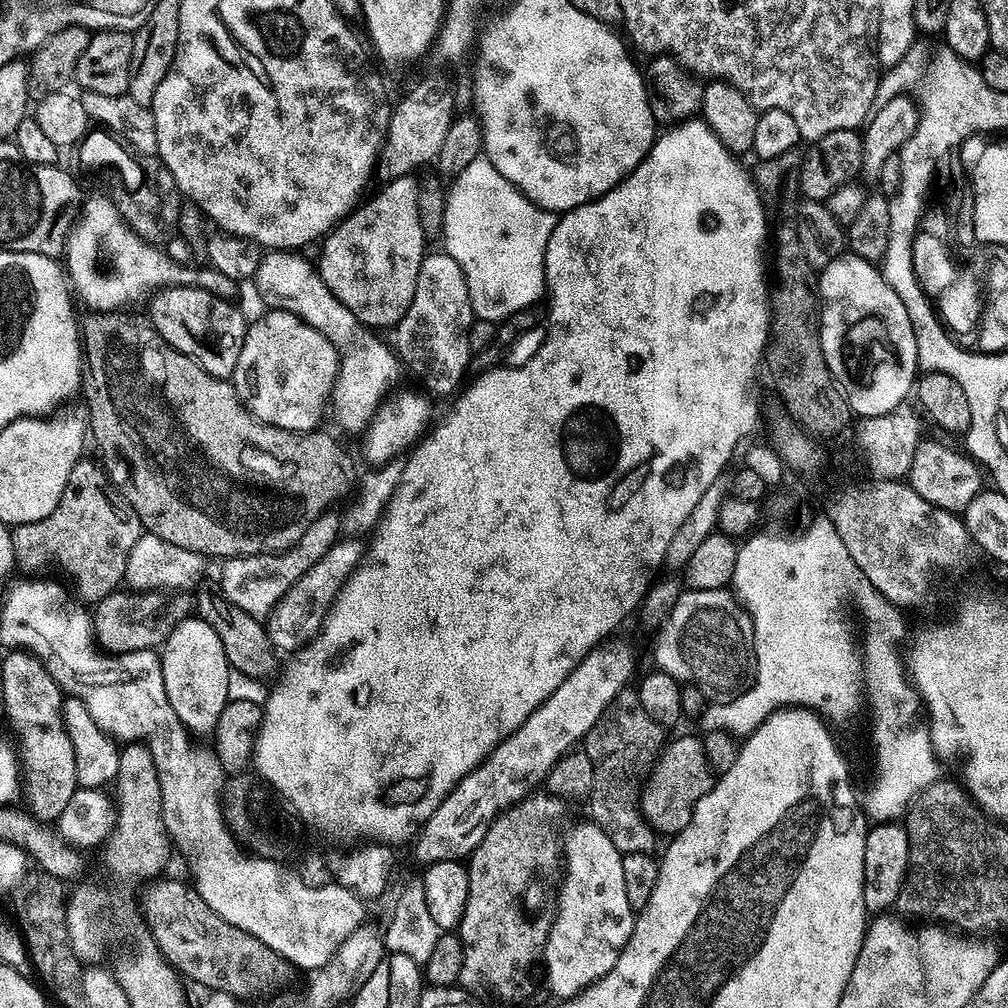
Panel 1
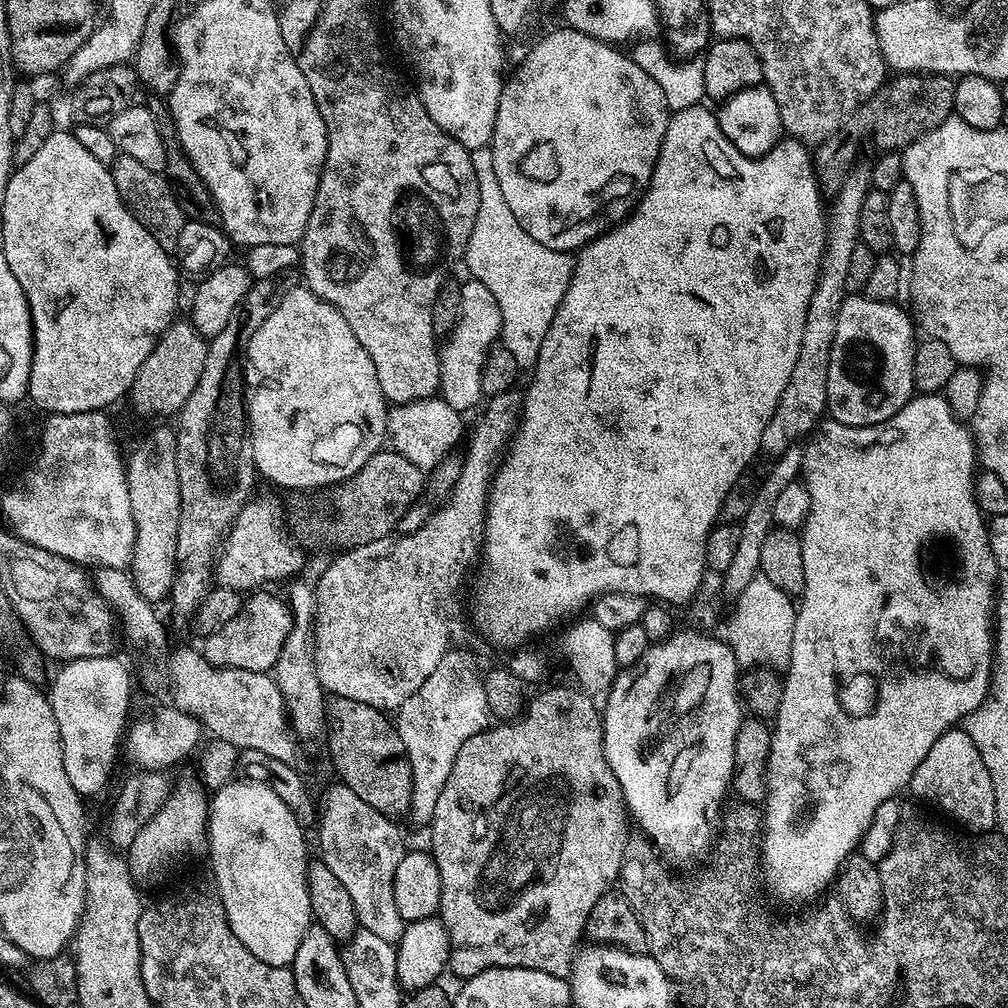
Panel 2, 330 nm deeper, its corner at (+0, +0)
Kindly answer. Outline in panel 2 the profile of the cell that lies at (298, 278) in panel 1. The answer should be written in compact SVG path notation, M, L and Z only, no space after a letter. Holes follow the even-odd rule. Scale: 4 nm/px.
M442 398L415 400L413 404L398 404L388 409L388 435L391 447L401 452L414 466L422 470L431 470L437 464L443 464L448 451L466 436L465 417L454 406Z

